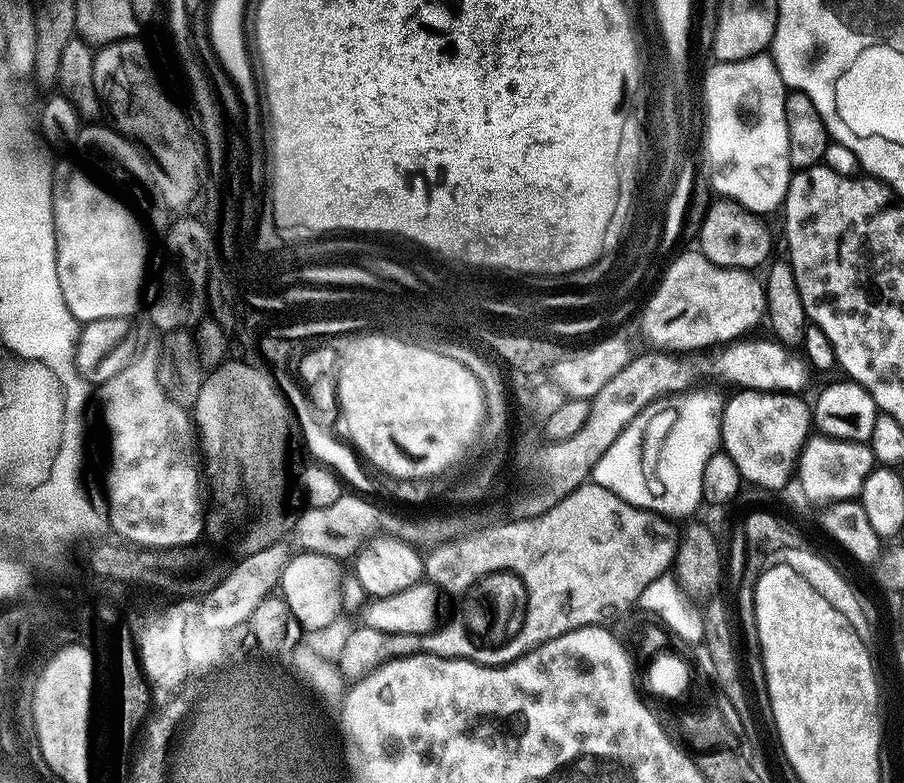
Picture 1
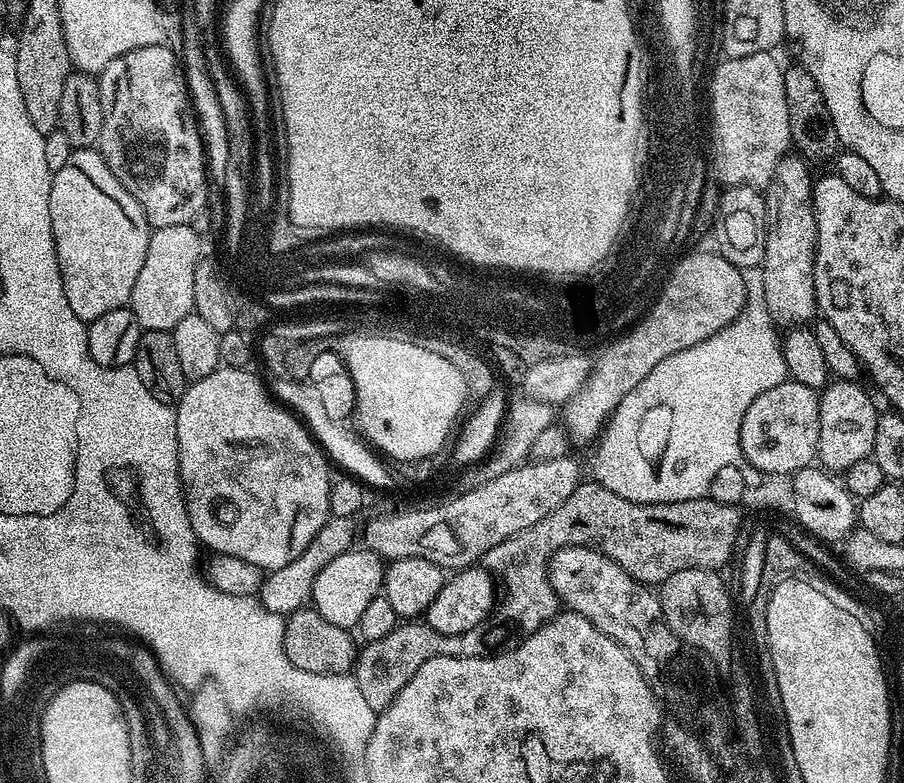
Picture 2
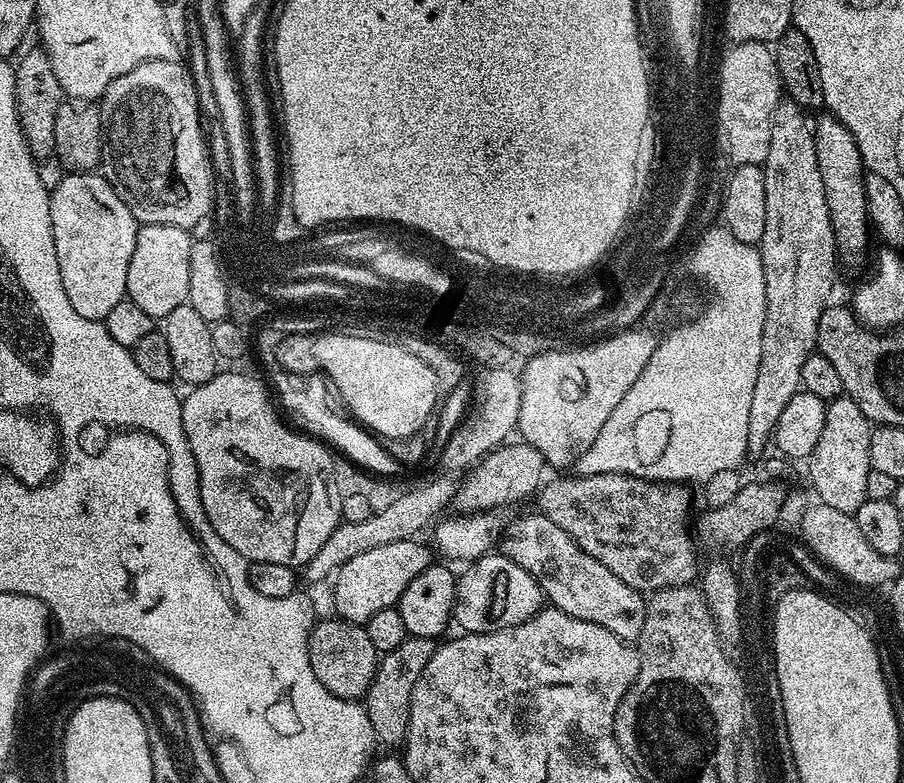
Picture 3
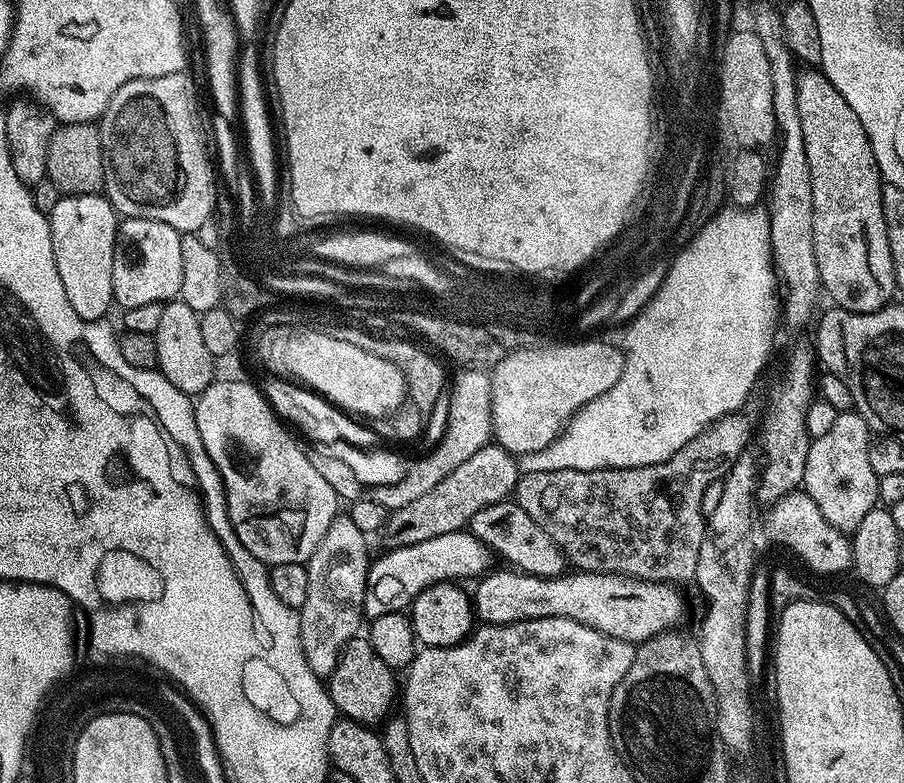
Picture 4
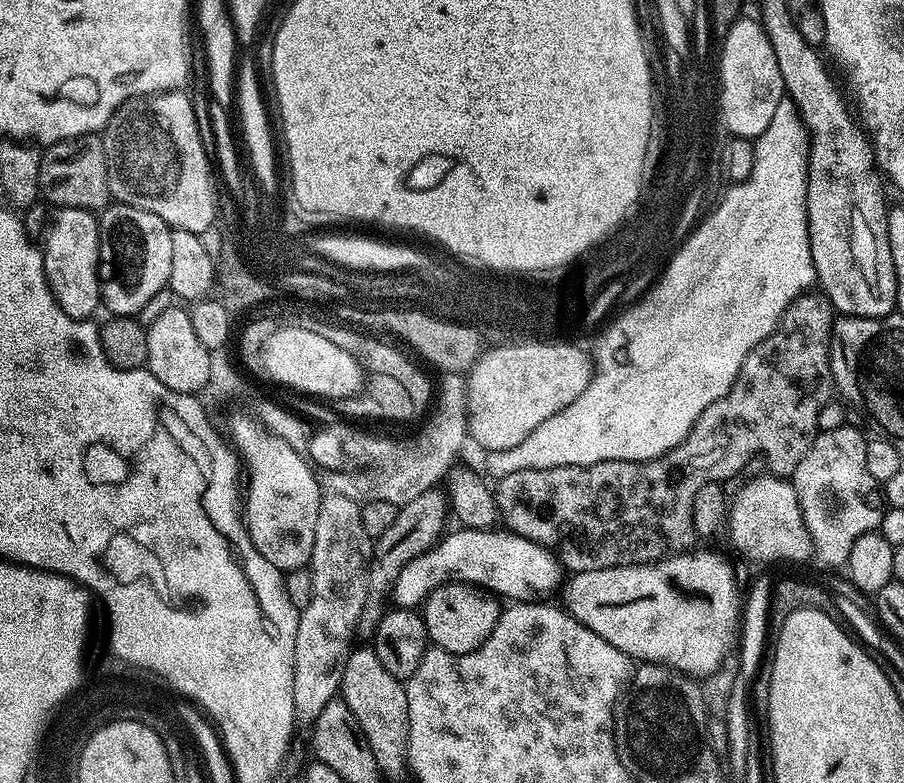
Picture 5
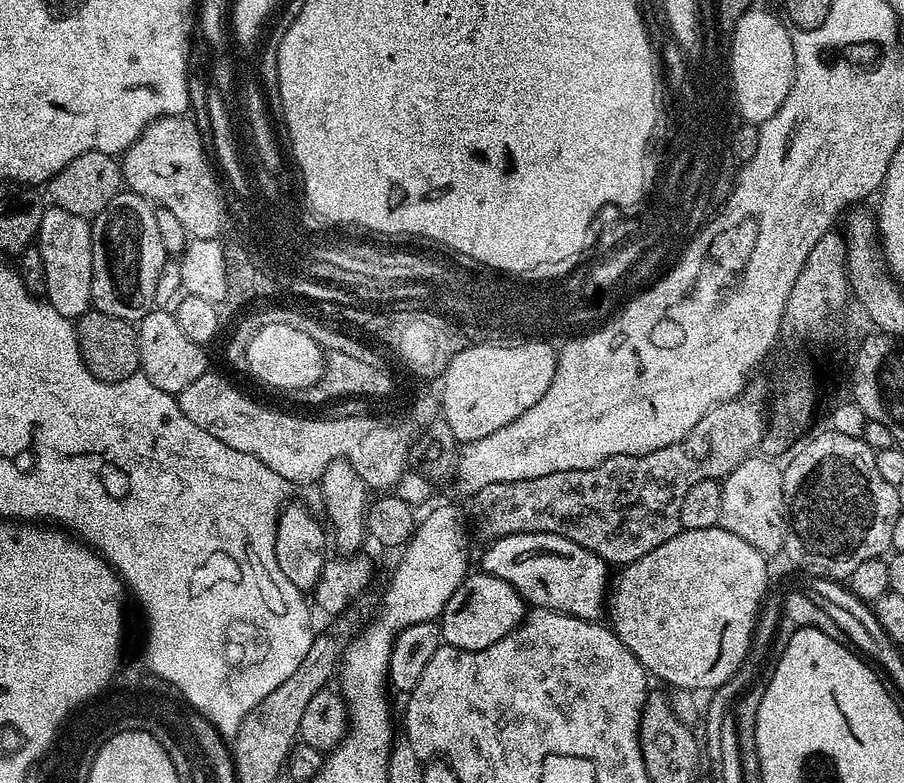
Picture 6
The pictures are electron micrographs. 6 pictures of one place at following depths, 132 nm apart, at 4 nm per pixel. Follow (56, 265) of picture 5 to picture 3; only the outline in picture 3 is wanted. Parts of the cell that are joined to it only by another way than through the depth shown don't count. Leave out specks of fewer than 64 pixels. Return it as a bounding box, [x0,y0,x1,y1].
[48,171,138,322]

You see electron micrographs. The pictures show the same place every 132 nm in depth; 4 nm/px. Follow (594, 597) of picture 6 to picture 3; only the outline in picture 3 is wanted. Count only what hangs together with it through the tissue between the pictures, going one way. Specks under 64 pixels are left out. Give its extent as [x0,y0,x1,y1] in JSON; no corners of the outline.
[332,538,434,625]

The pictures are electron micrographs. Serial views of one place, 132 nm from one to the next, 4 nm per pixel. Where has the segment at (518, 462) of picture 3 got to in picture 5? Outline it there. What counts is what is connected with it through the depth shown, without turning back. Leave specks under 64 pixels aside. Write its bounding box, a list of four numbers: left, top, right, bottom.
[358,490,450,638]

